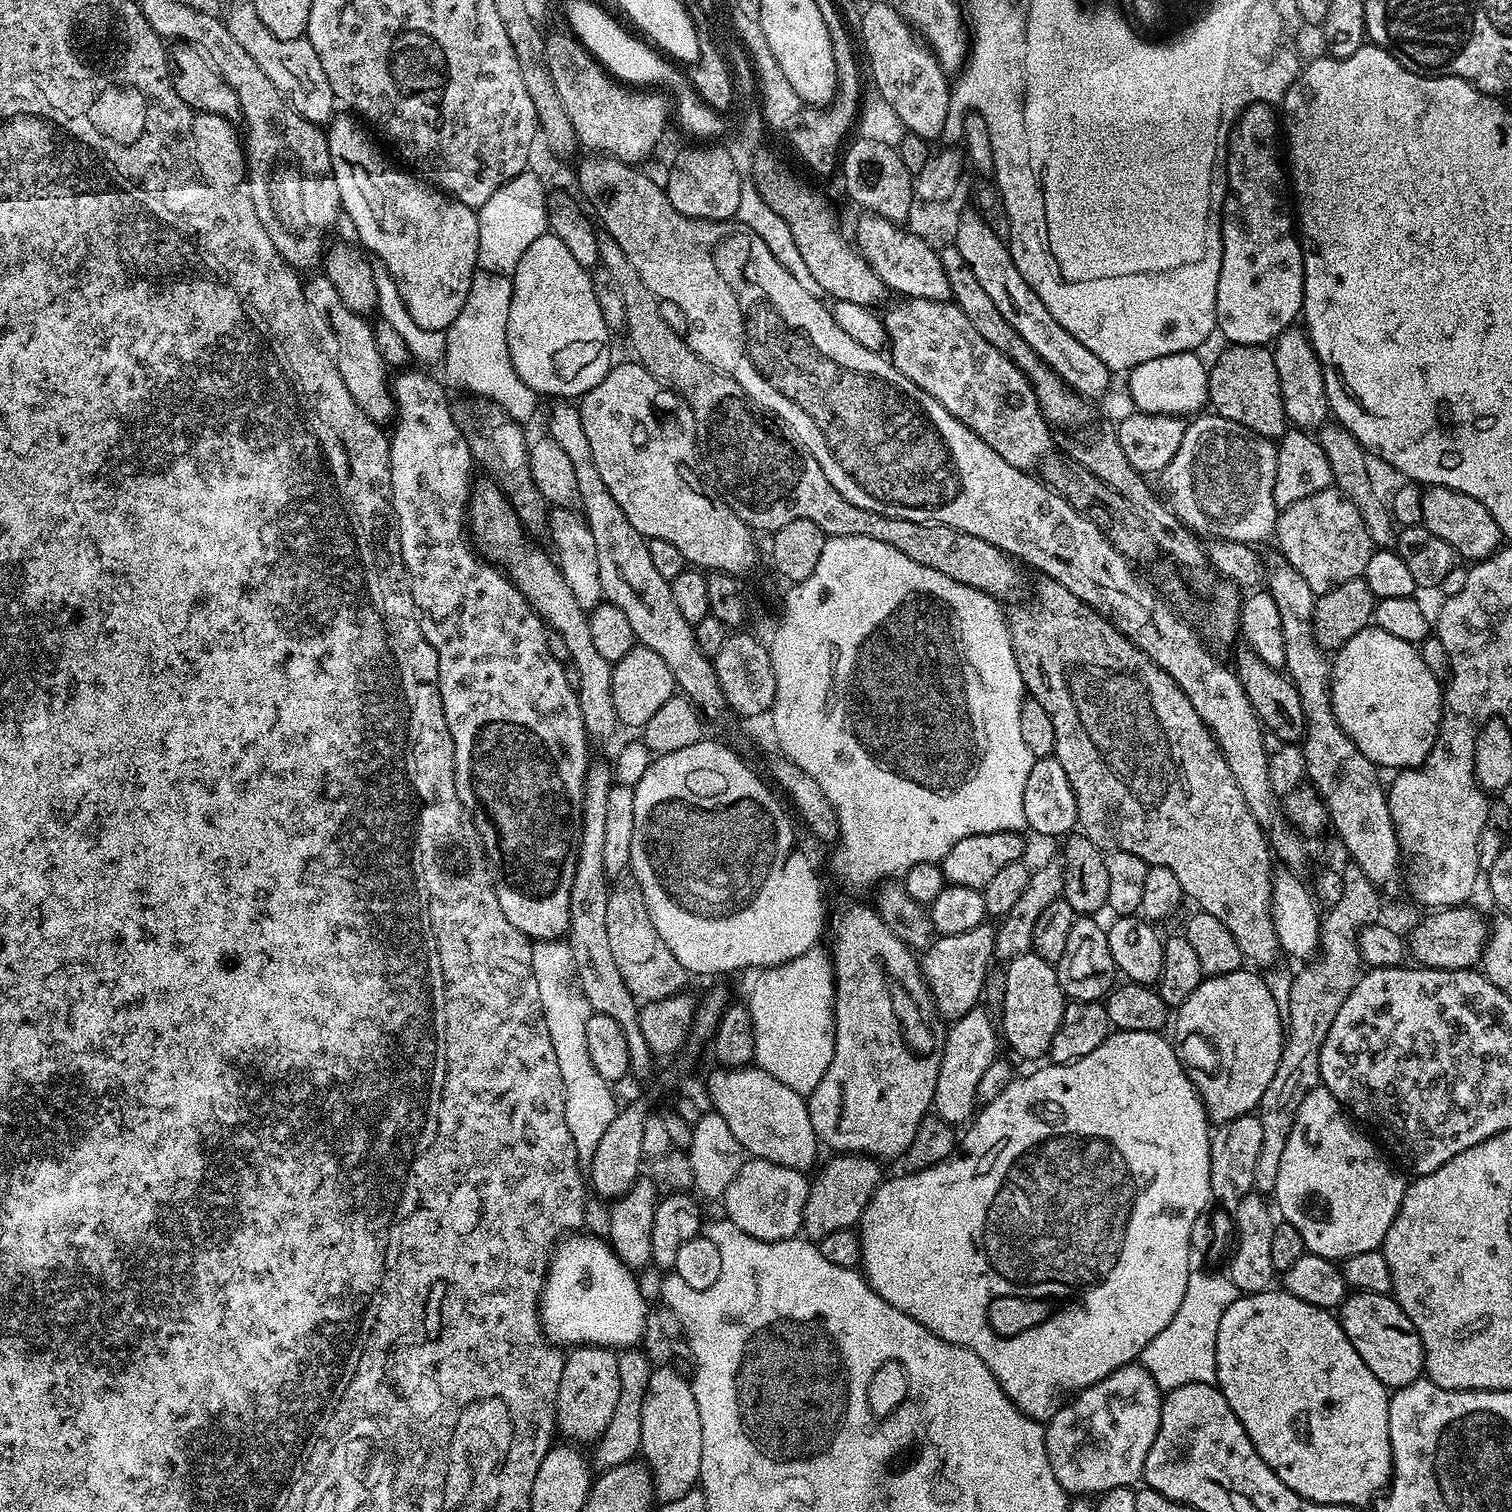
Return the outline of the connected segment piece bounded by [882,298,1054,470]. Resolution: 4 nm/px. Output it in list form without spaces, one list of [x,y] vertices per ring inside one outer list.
[[[904,298],[899,301],[888,313],[883,313],[882,319],[885,326],[887,343],[890,345],[890,359],[899,372],[906,374],[914,386],[926,390],[930,398],[934,398],[958,422],[962,422],[986,446],[990,446],[1010,466],[1018,466],[1025,470],[1032,470],[1043,461],[1044,457],[1049,455],[1054,448],[1054,433],[1049,428],[1042,410],[1038,406],[1038,398],[1032,389],[1032,383],[1018,370],[1002,350],[994,350],[974,326],[970,326],[970,321],[966,319],[966,314],[957,304],[948,300],[923,300],[922,298]]]

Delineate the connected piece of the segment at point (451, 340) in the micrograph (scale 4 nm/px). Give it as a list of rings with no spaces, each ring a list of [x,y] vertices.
[[[479,270],[473,272],[470,282],[470,294],[466,294],[466,302],[454,318],[454,322],[446,329],[446,350],[442,361],[442,369],[448,375],[447,383],[453,384],[464,394],[473,396],[485,396],[492,400],[512,421],[524,426],[527,420],[536,416],[536,403],[538,397],[535,392],[530,391],[518,378],[514,370],[514,362],[510,362],[510,350],[506,346],[506,322],[510,318],[510,302],[512,301],[512,277],[502,274],[490,274]]]

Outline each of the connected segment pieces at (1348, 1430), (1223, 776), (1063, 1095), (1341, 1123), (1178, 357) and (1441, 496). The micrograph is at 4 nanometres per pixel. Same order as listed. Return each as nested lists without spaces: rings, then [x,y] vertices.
[[[1265,1290],[1253,1292],[1247,1298],[1238,1298],[1222,1314],[1222,1323],[1218,1325],[1218,1342],[1216,1343],[1216,1387],[1230,1402],[1230,1410],[1242,1422],[1254,1450],[1262,1454],[1262,1462],[1294,1490],[1302,1498],[1319,1504],[1345,1504],[1353,1510],[1359,1504],[1371,1505],[1381,1490],[1387,1489],[1392,1479],[1392,1447],[1390,1446],[1390,1422],[1388,1421],[1389,1389],[1384,1387],[1362,1358],[1358,1358],[1358,1350],[1354,1350],[1352,1339],[1342,1330],[1339,1319],[1329,1309],[1310,1306],[1310,1302],[1302,1302],[1294,1294],[1283,1290]]]
[[[1044,578],[1041,584],[1034,588],[1036,601],[1029,608],[1020,608],[1008,616],[1008,629],[1014,646],[1016,661],[1024,679],[1027,695],[1036,700],[1050,714],[1050,722],[1054,722],[1054,753],[1056,760],[1062,762],[1062,770],[1066,770],[1066,778],[1070,778],[1070,786],[1076,795],[1078,806],[1078,824],[1083,835],[1090,838],[1102,850],[1108,852],[1125,852],[1138,854],[1149,865],[1166,867],[1178,878],[1180,889],[1188,900],[1196,903],[1195,907],[1201,912],[1214,914],[1230,934],[1234,934],[1234,942],[1242,950],[1245,961],[1256,964],[1272,964],[1276,956],[1281,955],[1278,934],[1274,934],[1274,918],[1272,917],[1272,878],[1274,875],[1274,853],[1268,843],[1268,837],[1258,826],[1258,822],[1248,813],[1246,798],[1242,798],[1242,790],[1238,790],[1238,782],[1234,782],[1234,774],[1230,774],[1230,766],[1224,761],[1223,754],[1210,730],[1198,718],[1198,710],[1190,706],[1190,698],[1146,654],[1136,649],[1134,644],[1126,639],[1121,632],[1109,622],[1105,616],[1099,616],[1086,602],[1074,598],[1066,586]]]
[[[1116,1030],[1104,1039],[1102,1046],[1098,1046],[1098,1050],[1090,1050],[1090,1054],[1086,1054],[1081,1060],[1075,1060],[1069,1064],[1048,1062],[1040,1067],[1044,1066],[1045,1068],[1040,1068],[1037,1072],[1032,1072],[1029,1076],[1022,1077],[1021,1080],[1020,1077],[1012,1079],[1010,1086],[1006,1086],[1006,1090],[1002,1090],[1002,1094],[998,1094],[992,1100],[987,1101],[975,1113],[971,1123],[963,1129],[962,1135],[958,1140],[958,1151],[955,1154],[947,1156],[942,1162],[938,1162],[929,1168],[924,1168],[920,1172],[904,1172],[899,1174],[900,1176],[894,1177],[893,1180],[885,1179],[880,1187],[876,1189],[876,1193],[870,1198],[866,1210],[860,1216],[858,1225],[862,1275],[871,1288],[883,1300],[890,1302],[890,1306],[894,1306],[898,1310],[902,1310],[902,1314],[910,1314],[910,1318],[922,1322],[922,1326],[926,1326],[926,1330],[930,1330],[938,1338],[942,1338],[951,1344],[974,1350],[974,1354],[978,1354],[978,1358],[982,1358],[982,1362],[986,1362],[990,1374],[994,1374],[994,1378],[998,1378],[998,1382],[1003,1386],[1006,1395],[1014,1402],[1014,1406],[1018,1406],[1018,1410],[1022,1410],[1030,1418],[1041,1422],[1051,1420],[1052,1416],[1060,1408],[1064,1407],[1066,1401],[1075,1396],[1077,1392],[1094,1386],[1094,1382],[1102,1382],[1102,1378],[1114,1374],[1114,1370],[1139,1361],[1142,1350],[1146,1350],[1146,1346],[1150,1342],[1154,1342],[1154,1338],[1158,1338],[1158,1334],[1162,1334],[1162,1330],[1166,1330],[1166,1326],[1170,1326],[1170,1318],[1174,1318],[1174,1314],[1178,1314],[1178,1306],[1182,1306],[1182,1294],[1186,1294],[1186,1282],[1190,1271],[1188,1263],[1194,1259],[1192,1251],[1194,1222],[1199,1216],[1203,1216],[1209,1211],[1207,1209],[1208,1200],[1210,1204],[1213,1199],[1212,1187],[1210,1186],[1210,1146],[1212,1145],[1212,1137],[1210,1135],[1208,1111],[1204,1109],[1202,1098],[1196,1093],[1195,1086],[1190,1082],[1184,1067],[1181,1066],[1180,1059],[1176,1056],[1173,1041],[1169,1037],[1167,1040],[1164,1034],[1160,1032]]]
[[[1317,1086],[1314,1090],[1310,1090],[1310,1094],[1306,1094],[1306,1098],[1302,1098],[1302,1106],[1298,1106],[1298,1114],[1294,1118],[1294,1126],[1290,1130],[1290,1138],[1286,1138],[1286,1150],[1282,1150],[1282,1166],[1278,1166],[1278,1182],[1276,1183],[1274,1193],[1274,1199],[1276,1199],[1277,1204],[1275,1204],[1275,1207],[1278,1209],[1278,1212],[1278,1207],[1280,1207],[1280,1212],[1284,1215],[1281,1217],[1283,1217],[1290,1226],[1294,1226],[1294,1230],[1298,1230],[1298,1234],[1302,1238],[1302,1242],[1307,1251],[1312,1252],[1315,1256],[1321,1256],[1333,1262],[1349,1260],[1354,1254],[1366,1254],[1367,1252],[1377,1251],[1377,1249],[1383,1245],[1384,1239],[1386,1238],[1386,1230],[1390,1230],[1394,1218],[1400,1213],[1402,1198],[1404,1197],[1406,1187],[1406,1180],[1403,1180],[1403,1178],[1399,1176],[1401,1173],[1397,1171],[1387,1159],[1384,1161],[1383,1158],[1380,1157],[1381,1149],[1377,1147],[1375,1143],[1372,1145],[1359,1130],[1361,1131],[1350,1119],[1349,1113],[1346,1111],[1344,1105],[1338,1102],[1338,1098],[1334,1098],[1334,1094],[1330,1094],[1328,1088]]]
[[[1179,352],[1162,358],[1150,358],[1150,362],[1134,366],[1126,376],[1128,396],[1133,404],[1131,407],[1146,414],[1181,418],[1199,413],[1203,409],[1200,407],[1208,404],[1208,368],[1198,357],[1196,352]]]
[[[1429,485],[1423,491],[1422,516],[1420,524],[1430,530],[1430,534],[1438,534],[1442,542],[1450,542],[1454,546],[1457,557],[1464,562],[1475,562],[1492,556],[1502,547],[1502,537],[1498,522],[1494,522],[1494,514],[1486,510],[1486,506],[1476,498],[1452,488],[1440,485]]]

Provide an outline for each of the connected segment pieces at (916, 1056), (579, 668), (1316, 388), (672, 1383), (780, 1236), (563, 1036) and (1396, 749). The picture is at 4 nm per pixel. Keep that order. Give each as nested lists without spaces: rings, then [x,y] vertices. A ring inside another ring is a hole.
[[[848,904],[840,908],[830,916],[830,932],[832,928],[832,973],[836,976],[836,1001],[834,1002],[834,1018],[836,1019],[836,1041],[834,1042],[834,1058],[830,1058],[830,1066],[826,1074],[822,1074],[822,1082],[806,1099],[810,1110],[810,1126],[814,1126],[814,1134],[821,1145],[824,1144],[836,1154],[859,1154],[870,1156],[881,1162],[887,1162],[895,1158],[903,1157],[908,1151],[910,1142],[914,1142],[914,1134],[918,1134],[918,1126],[924,1117],[929,1115],[934,1098],[934,1086],[938,1082],[938,1066],[942,1066],[942,1054],[944,1053],[944,1037],[946,1024],[942,1019],[937,1001],[932,995],[932,989],[924,980],[921,965],[914,957],[913,949],[896,937],[886,926],[886,922],[877,914],[875,907],[864,904]]]
[[[486,483],[473,491],[469,501],[466,517],[466,528],[470,533],[471,543],[475,551],[483,559],[506,570],[512,585],[521,592],[534,611],[551,631],[562,634],[566,642],[568,660],[576,667],[574,676],[576,697],[582,710],[584,729],[593,741],[608,740],[618,729],[616,711],[614,710],[614,690],[612,689],[613,661],[602,658],[594,646],[594,637],[590,634],[588,612],[574,599],[566,578],[562,578],[559,563],[551,555],[548,556],[540,548],[528,544],[529,537],[515,510],[507,497],[496,484]]]
[[[1293,326],[1274,341],[1271,349],[1274,358],[1274,366],[1278,366],[1278,382],[1282,390],[1282,406],[1284,407],[1285,421],[1296,430],[1319,430],[1329,423],[1330,409],[1328,400],[1324,396],[1324,375],[1322,366],[1318,362],[1316,355],[1312,353],[1312,343],[1308,341],[1308,333],[1303,327]]]
[[[672,1366],[653,1367],[650,1382],[646,1382],[646,1398],[642,1402],[642,1442],[640,1452],[643,1463],[652,1472],[652,1485],[656,1488],[656,1500],[677,1500],[682,1494],[697,1487],[702,1466],[702,1418],[698,1418],[698,1402],[694,1402],[692,1380],[675,1372]]]
[[[748,1158],[745,1159],[742,1170],[738,1170],[734,1182],[730,1182],[730,1186],[724,1192],[722,1203],[727,1219],[734,1226],[738,1226],[738,1230],[759,1240],[790,1240],[801,1231],[802,1214],[809,1187],[809,1177],[803,1172],[794,1170],[790,1166],[778,1166],[769,1160]]]
[[[563,939],[538,940],[531,945],[531,966],[535,981],[538,982],[539,1001],[542,1002],[546,1028],[562,1073],[566,1122],[572,1129],[571,1136],[575,1140],[579,1162],[582,1166],[588,1166],[593,1160],[599,1139],[616,1117],[618,1105],[613,1098],[609,1081],[598,1074],[590,1060],[586,1022],[589,1021],[592,1011],[588,1000],[573,980],[573,950]]]
[[[1375,626],[1364,628],[1335,653],[1332,665],[1332,709],[1338,726],[1366,754],[1366,758],[1381,769],[1417,768],[1430,754],[1440,729],[1440,714],[1444,710],[1441,681],[1430,674],[1430,666],[1422,662],[1419,647]]]

